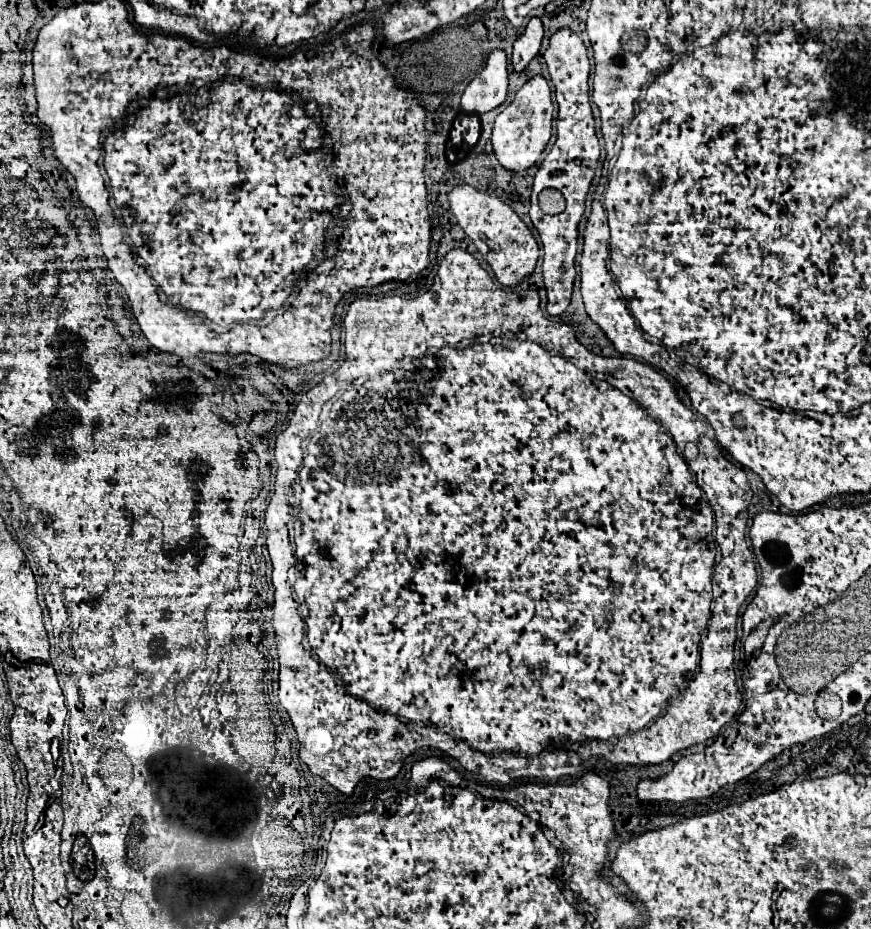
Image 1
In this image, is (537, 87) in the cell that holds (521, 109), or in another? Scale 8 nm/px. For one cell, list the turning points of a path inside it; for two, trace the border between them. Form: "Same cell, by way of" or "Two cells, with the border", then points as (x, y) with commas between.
Same cell, by way of (522, 106)

